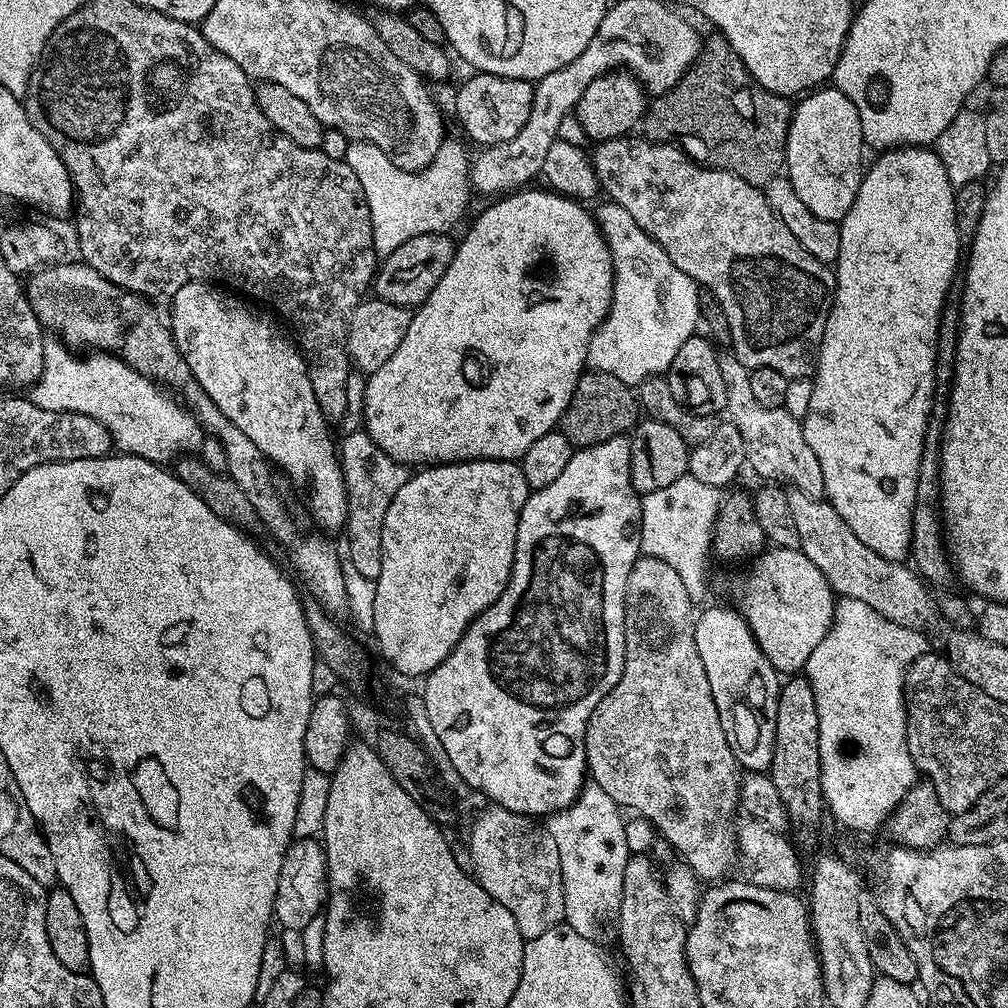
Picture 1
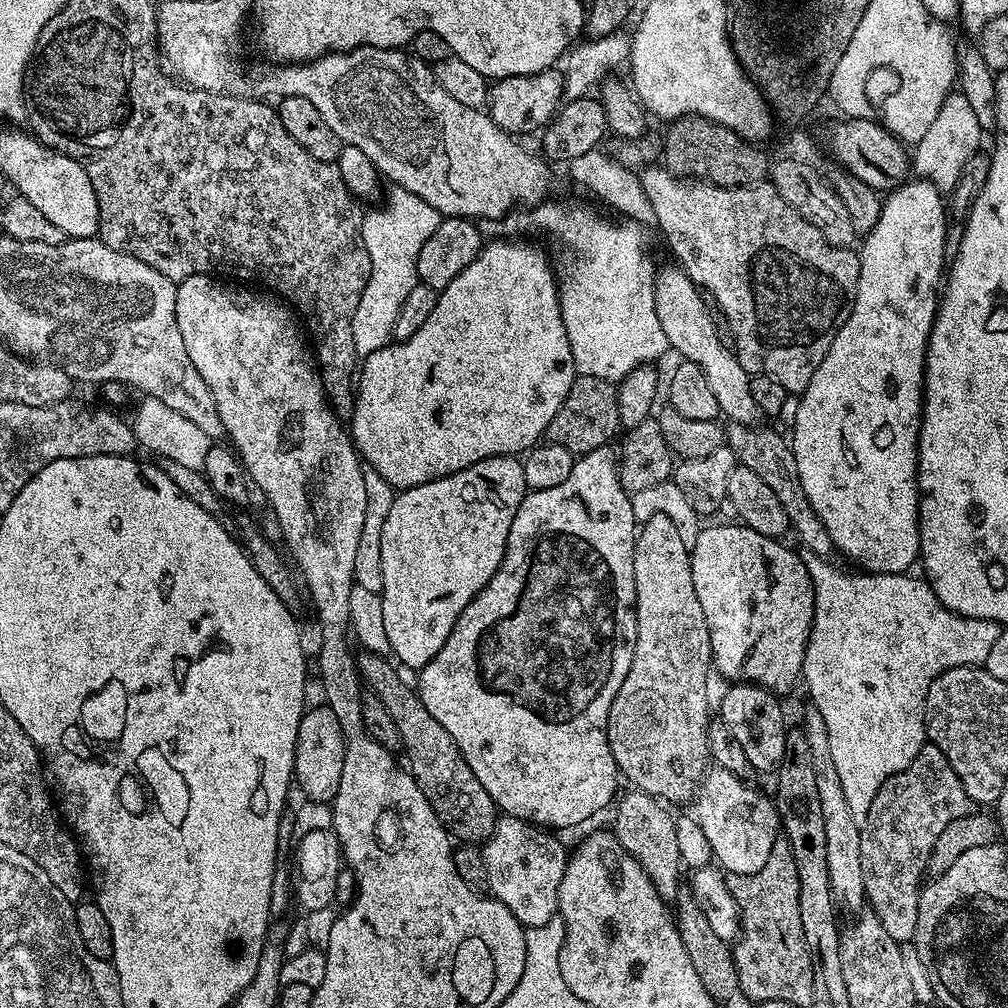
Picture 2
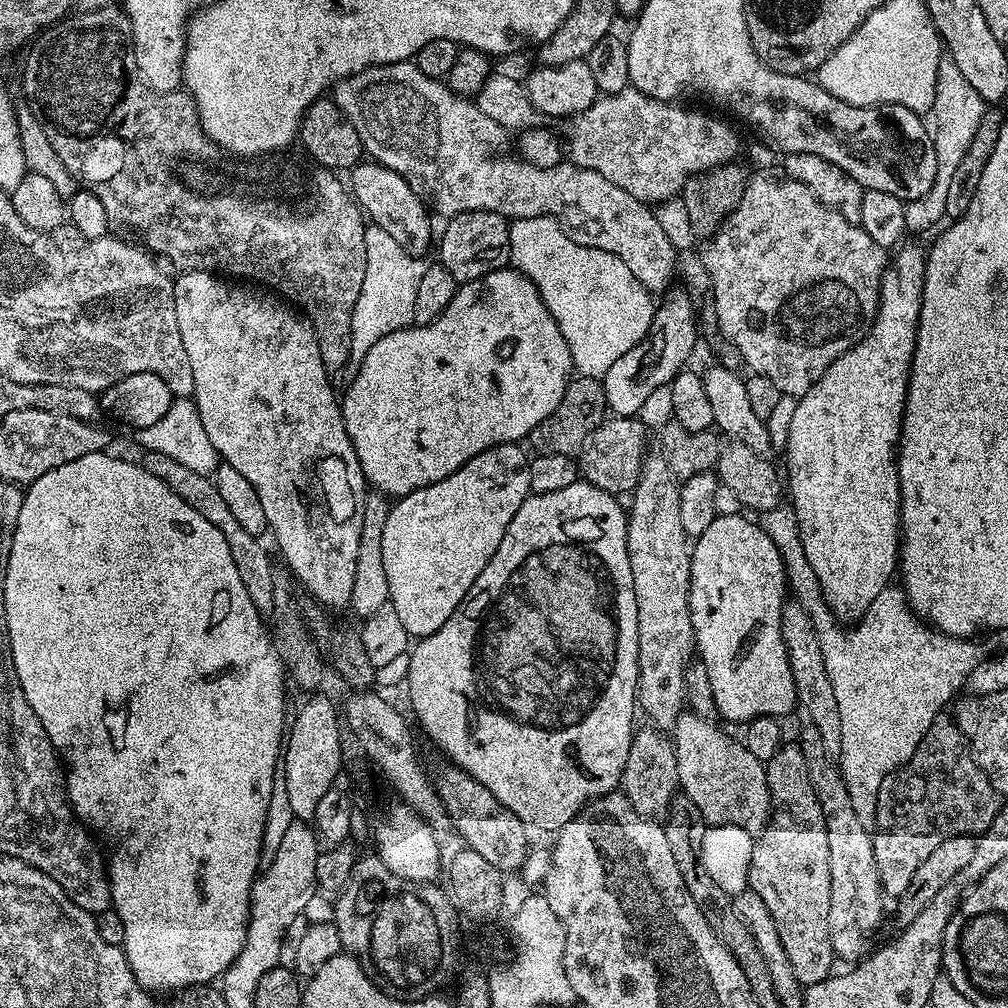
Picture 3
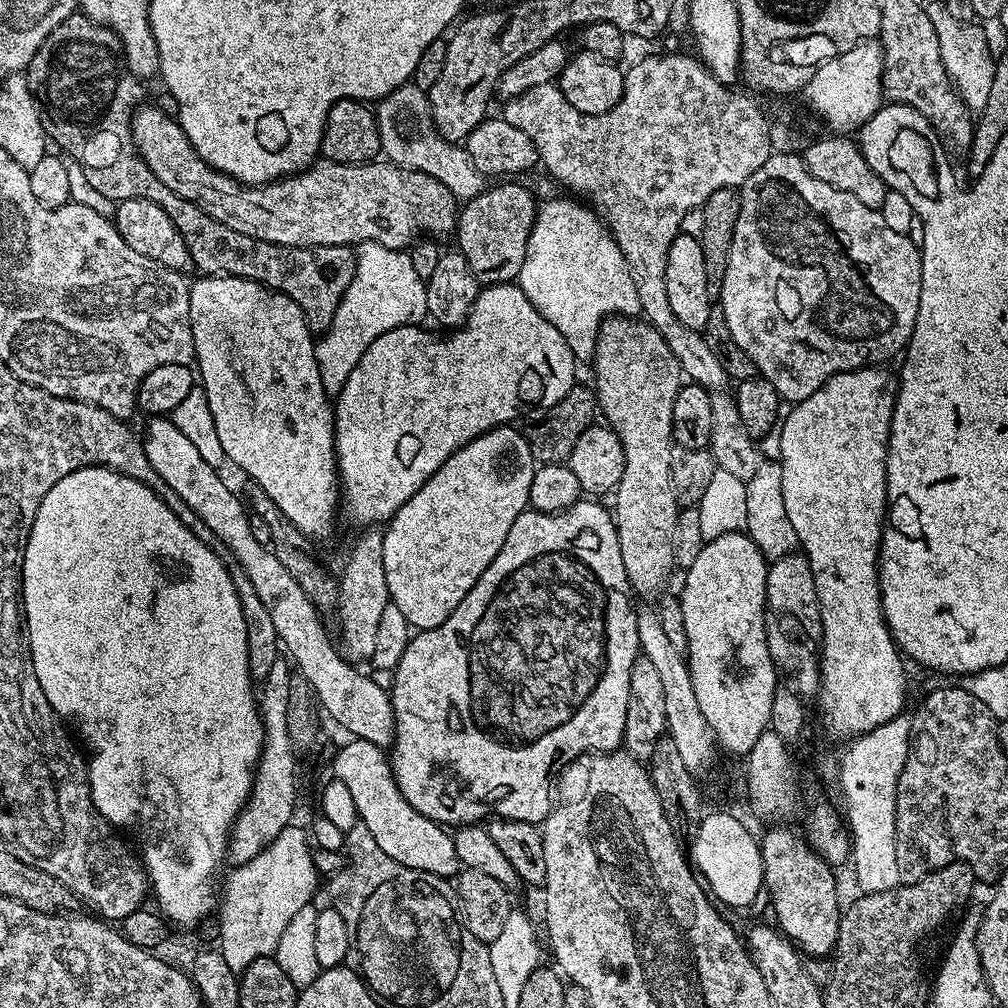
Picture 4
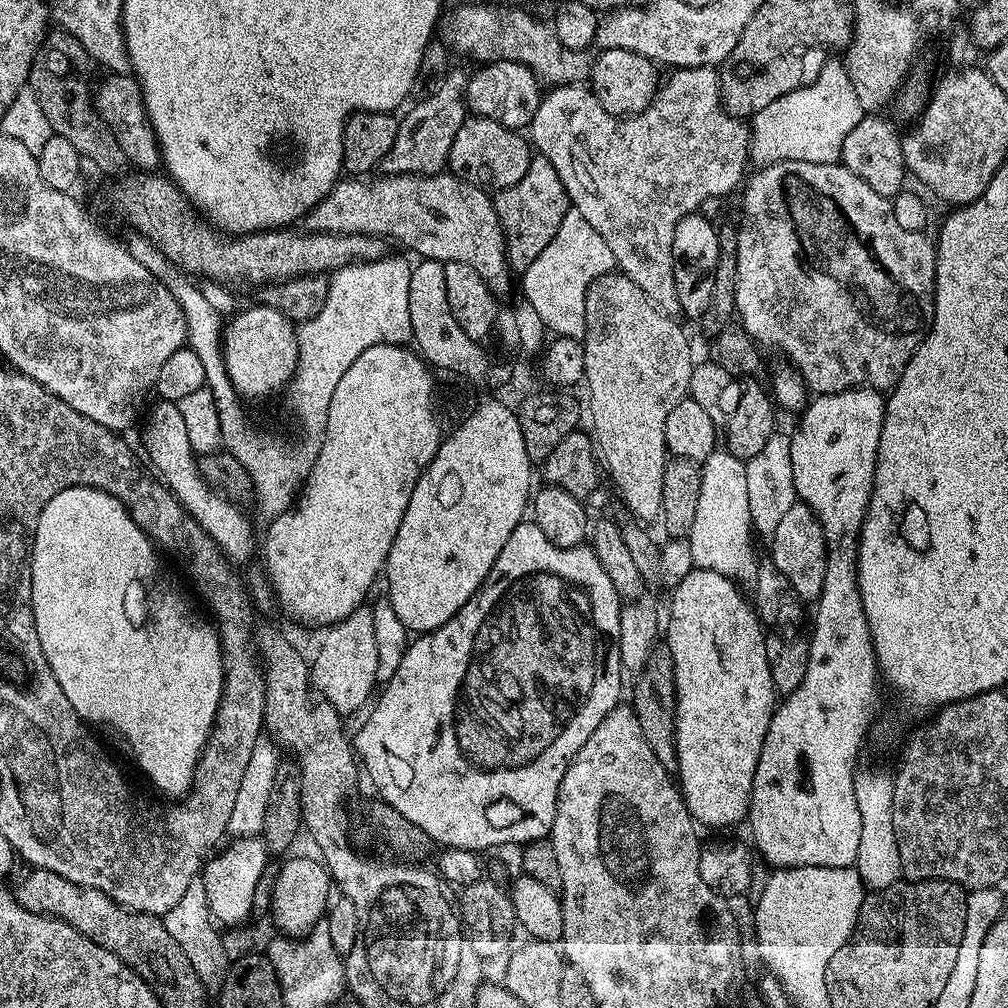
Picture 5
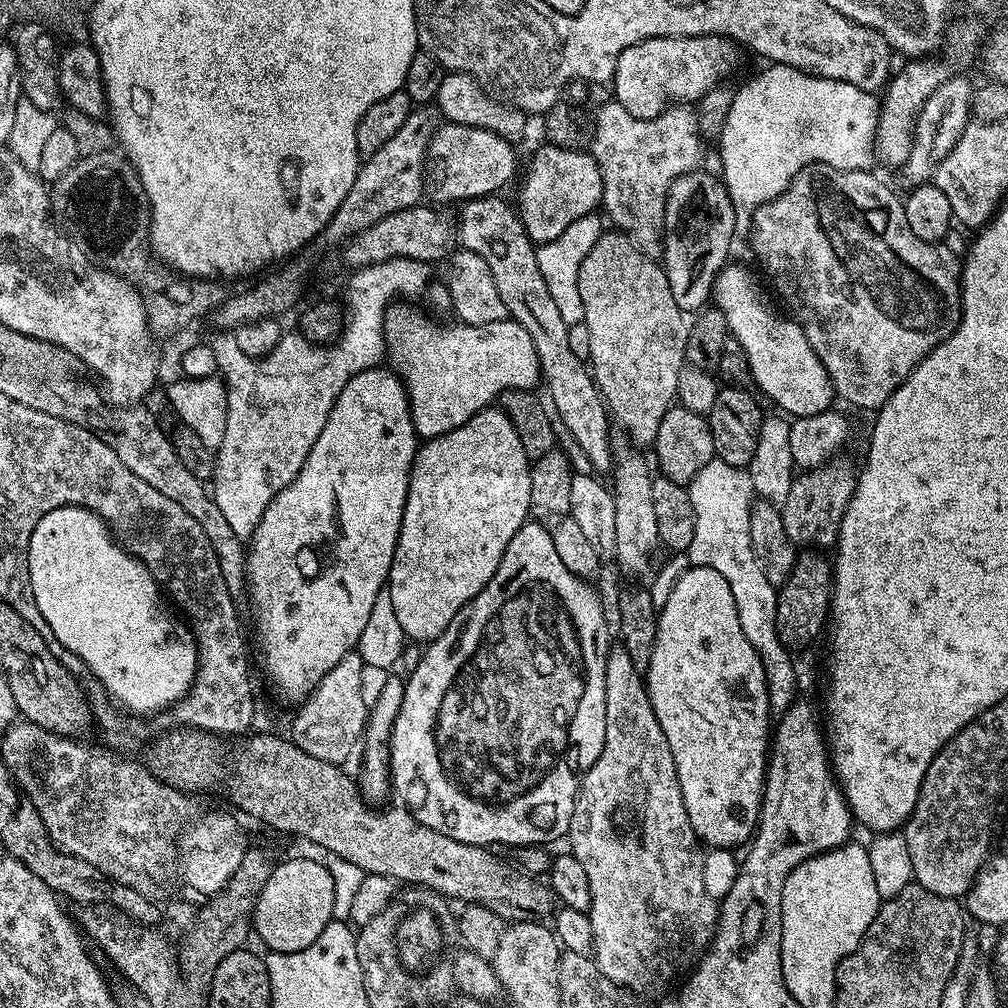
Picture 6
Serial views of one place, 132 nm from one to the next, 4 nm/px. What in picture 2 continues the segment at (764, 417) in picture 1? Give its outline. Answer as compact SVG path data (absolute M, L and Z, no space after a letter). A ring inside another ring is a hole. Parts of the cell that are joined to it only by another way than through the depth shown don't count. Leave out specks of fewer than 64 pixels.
M663 270L656 273L656 293L654 294L654 308L658 310L658 320L662 322L662 334L666 334L668 339L669 349L674 353L677 352L677 357L694 362L698 366L698 370L702 370L702 374L706 374L706 383L711 387L715 400L718 401L720 407L720 416L726 418L734 424L752 424L757 419L758 413L754 406L754 398L750 398L750 374L742 366L742 362L737 358L735 351L729 345L722 342L722 338L718 338L718 330L712 321L712 315L708 312L708 307L704 301L704 292L694 283L685 272L682 270L675 270L676 272L663 272Z

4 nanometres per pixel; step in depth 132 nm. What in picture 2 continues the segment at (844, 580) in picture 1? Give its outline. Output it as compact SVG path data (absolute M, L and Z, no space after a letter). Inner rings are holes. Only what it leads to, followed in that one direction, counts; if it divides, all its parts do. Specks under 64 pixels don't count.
M729 423L726 428L727 447L732 449L739 463L754 470L754 474L758 474L758 478L762 478L762 482L774 490L778 502L782 502L782 510L786 510L791 531L796 531L797 538L801 540L799 543L814 550L814 554L827 557L833 551L832 539L830 534L826 534L826 526L822 526L818 514L814 514L806 498L806 490L802 490L802 478L798 478L798 462L794 462L791 443L785 437L783 440L772 428L756 427L752 424Z

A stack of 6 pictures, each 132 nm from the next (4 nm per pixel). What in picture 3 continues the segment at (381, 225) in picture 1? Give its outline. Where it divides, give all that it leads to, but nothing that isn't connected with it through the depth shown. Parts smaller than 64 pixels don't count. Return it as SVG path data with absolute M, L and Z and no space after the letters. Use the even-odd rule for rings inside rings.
M365 227L366 234L366 278L362 278L362 294L358 294L358 302L354 302L352 321L350 322L350 358L344 369L338 374L339 379L350 382L358 374L362 366L362 358L370 354L370 346L386 338L386 334L394 334L398 330L409 327L414 321L414 297L418 295L418 282L422 282L426 264L423 259L414 257L398 246L386 231L375 227Z

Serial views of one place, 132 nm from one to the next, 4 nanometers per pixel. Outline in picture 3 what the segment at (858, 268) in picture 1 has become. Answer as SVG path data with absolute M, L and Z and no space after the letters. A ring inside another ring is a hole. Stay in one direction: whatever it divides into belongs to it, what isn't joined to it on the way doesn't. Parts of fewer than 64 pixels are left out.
M904 248L891 257L890 263L884 270L884 277L880 283L880 305L876 311L876 319L872 321L872 326L846 354L834 358L830 366L806 390L804 396L799 397L797 410L794 411L794 418L791 419L789 440L786 447L788 454L788 476L786 472L786 492L790 497L792 508L796 512L798 530L802 538L802 550L806 550L806 562L810 562L810 570L820 583L820 589L824 595L824 600L828 608L834 613L837 620L841 622L855 622L863 616L864 611L882 594L884 588L893 583L894 577L898 572L898 561L900 558L900 541L902 539L902 529L900 527L900 470L898 467L898 445L900 443L900 427L904 421L904 403L908 397L908 379L912 373L912 359L916 349L916 331L920 321L920 311L922 310L922 294L924 293L924 261L926 259L925 249Z

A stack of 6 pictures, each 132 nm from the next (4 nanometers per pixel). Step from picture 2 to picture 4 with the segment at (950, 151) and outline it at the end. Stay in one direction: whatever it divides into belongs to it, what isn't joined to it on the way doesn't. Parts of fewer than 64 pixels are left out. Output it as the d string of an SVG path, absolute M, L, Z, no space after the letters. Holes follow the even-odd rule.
M939 3L927 5L928 17L934 26L934 34L938 36L938 51L942 54L942 66L946 66L946 74L951 78L960 98L969 112L978 114L982 106L986 106L986 97L990 95L990 86L994 83L996 60L984 32L975 28L975 23L960 22Z

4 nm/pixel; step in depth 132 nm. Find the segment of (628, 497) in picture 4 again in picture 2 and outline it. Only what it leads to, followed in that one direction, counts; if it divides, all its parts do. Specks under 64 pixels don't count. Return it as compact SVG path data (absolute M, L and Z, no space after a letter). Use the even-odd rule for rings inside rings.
M652 516L648 521L639 525L636 533L636 549L634 550L634 586L636 587L636 645L634 646L634 658L630 662L630 670L626 674L626 678L622 682L622 686L618 690L618 694L614 698L614 702L610 706L610 714L608 715L608 741L610 742L610 750L614 754L616 759L616 767L620 769L620 775L625 781L629 780L629 785L635 786L639 791L655 796L657 800L661 802L667 802L672 804L684 804L693 799L696 795L696 789L700 787L700 781L704 779L705 772L710 767L710 757L708 755L708 721L710 719L710 713L708 713L708 668L713 667L712 663L712 647L710 646L710 630L706 626L706 614L702 614L702 602L698 602L698 594L694 594L694 578L692 577L692 558L690 555L690 544L682 540L680 533L674 522L666 516Z

